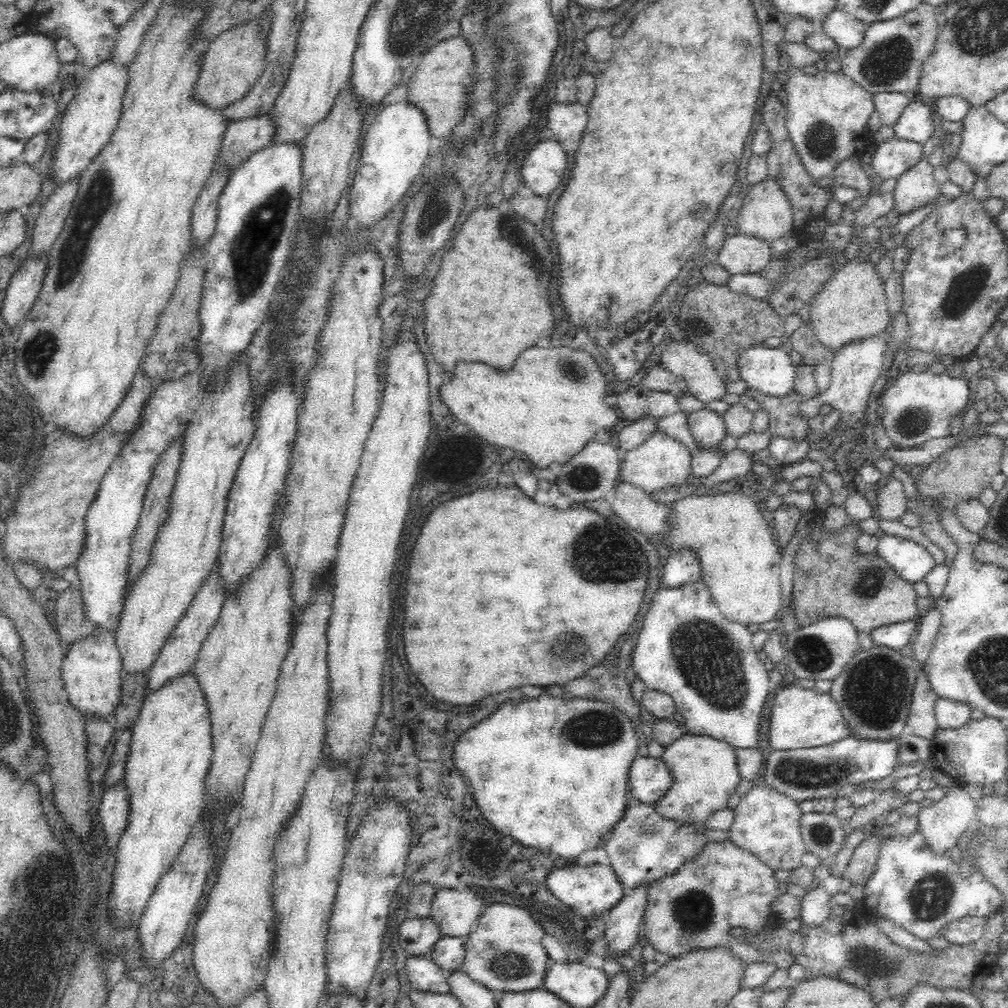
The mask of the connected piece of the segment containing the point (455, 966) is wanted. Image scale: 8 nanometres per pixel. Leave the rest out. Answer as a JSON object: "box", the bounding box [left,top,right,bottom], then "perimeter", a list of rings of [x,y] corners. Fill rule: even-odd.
{"box":[429,936,466,973],"perimeter":[[[442,936],[432,948],[429,958],[447,973],[463,968],[466,956],[464,939]]]}

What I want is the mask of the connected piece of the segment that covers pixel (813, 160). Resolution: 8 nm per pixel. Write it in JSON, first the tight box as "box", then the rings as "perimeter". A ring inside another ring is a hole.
{"box":[784,66,874,180],"perimeter":[[[790,66],[787,73],[788,80],[784,85],[787,92],[785,101],[786,128],[808,173],[817,180],[824,178],[824,176],[833,174],[840,162],[858,158],[862,152],[866,152],[866,148],[870,146],[868,134],[873,132],[873,129],[867,127],[866,124],[868,124],[870,116],[874,114],[874,94],[855,83],[841,70],[833,72],[824,69],[815,75],[810,75]]]}

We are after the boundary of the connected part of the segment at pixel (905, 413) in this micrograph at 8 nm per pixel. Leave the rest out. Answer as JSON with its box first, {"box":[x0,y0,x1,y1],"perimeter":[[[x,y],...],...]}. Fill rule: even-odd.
{"box":[880,366,972,448],"perimeter":[[[904,366],[904,370],[900,371],[896,378],[892,379],[885,387],[885,391],[881,395],[880,405],[883,408],[882,424],[888,438],[892,440],[894,446],[898,448],[916,448],[932,438],[946,438],[952,434],[952,420],[964,414],[968,402],[972,398],[970,386],[967,379],[963,376],[956,378],[950,372],[934,372],[934,370],[924,370],[918,372],[914,368]]]}

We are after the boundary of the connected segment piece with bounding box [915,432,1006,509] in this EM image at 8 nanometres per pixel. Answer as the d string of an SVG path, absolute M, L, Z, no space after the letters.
M978 432L959 442L955 450L943 452L937 460L923 468L915 478L917 491L924 498L934 498L939 504L954 509L960 499L978 497L982 490L991 486L992 477L1000 473L1005 448L1003 438Z

